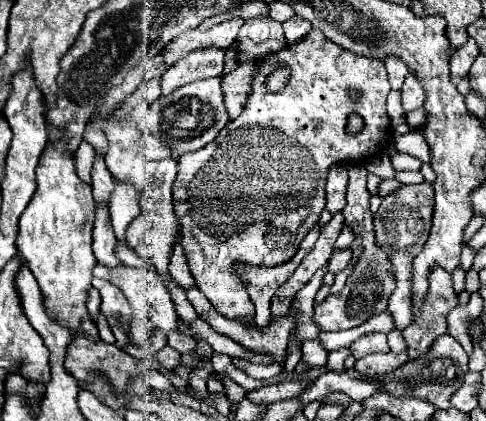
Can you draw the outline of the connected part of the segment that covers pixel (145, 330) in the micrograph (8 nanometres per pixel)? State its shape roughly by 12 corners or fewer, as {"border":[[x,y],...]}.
{"border":[[92,269],[114,283],[134,311],[132,345],[154,327],[178,329],[170,293],[156,269]]}

